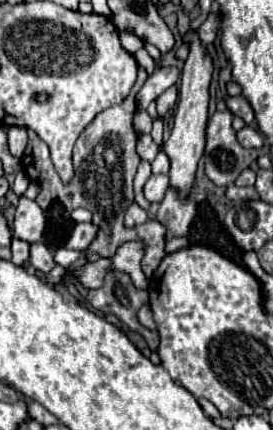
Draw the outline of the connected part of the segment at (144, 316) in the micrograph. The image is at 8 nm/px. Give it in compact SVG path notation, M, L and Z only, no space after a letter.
M148 304L140 308L140 312L138 312L138 320L140 320L142 326L146 326L146 328L150 328L150 330L156 330L156 322L154 322L154 318L152 318L152 310L150 310Z

